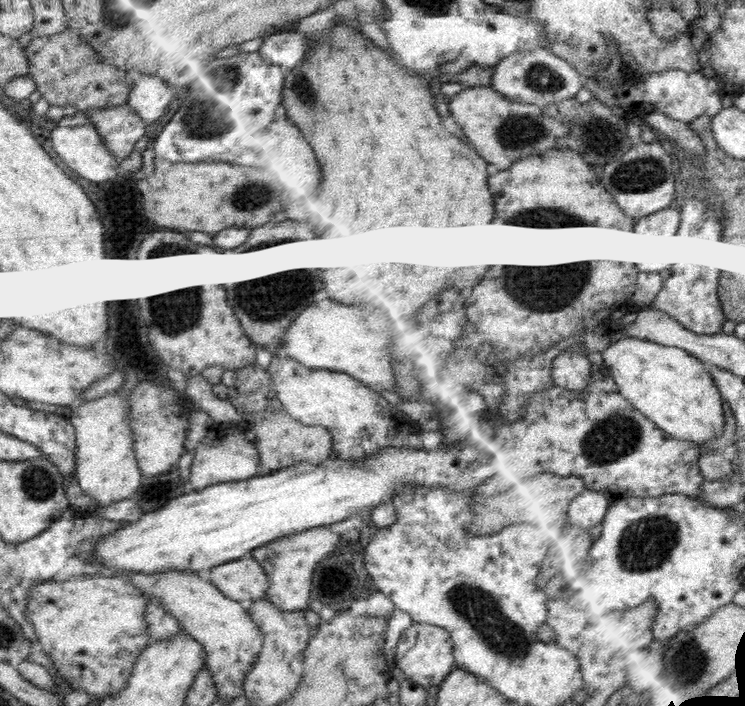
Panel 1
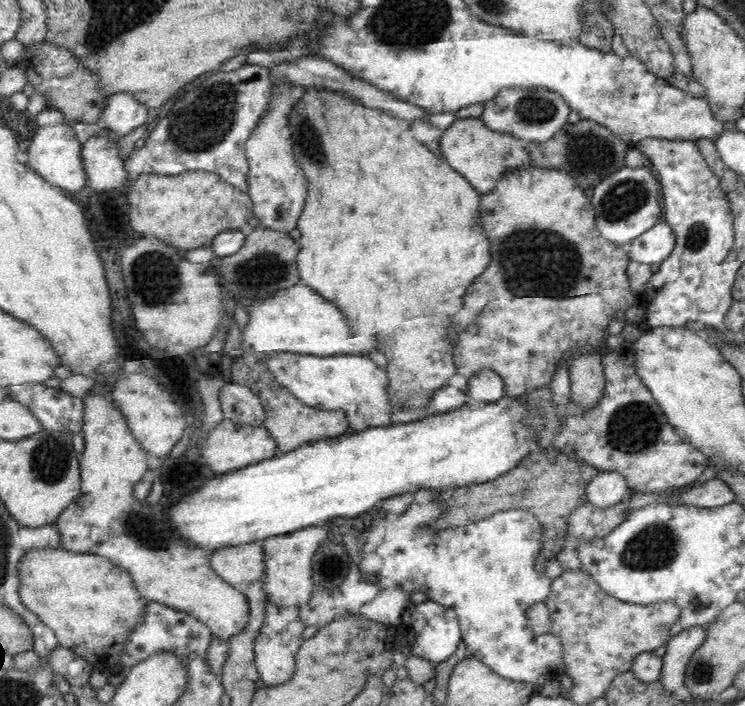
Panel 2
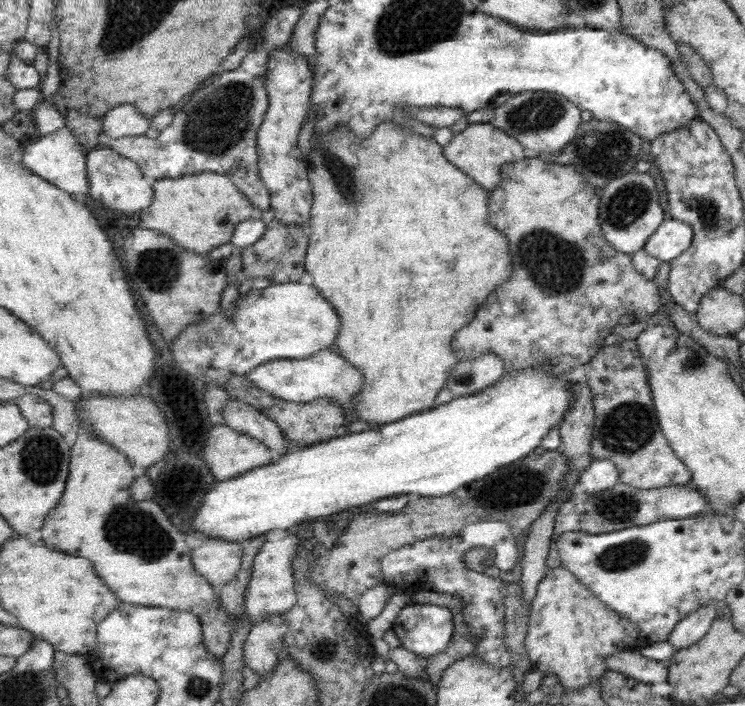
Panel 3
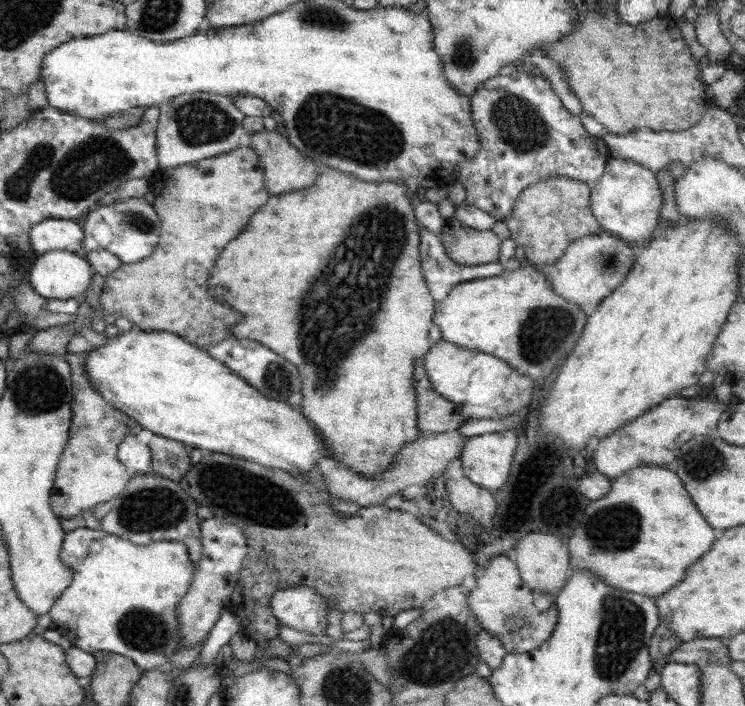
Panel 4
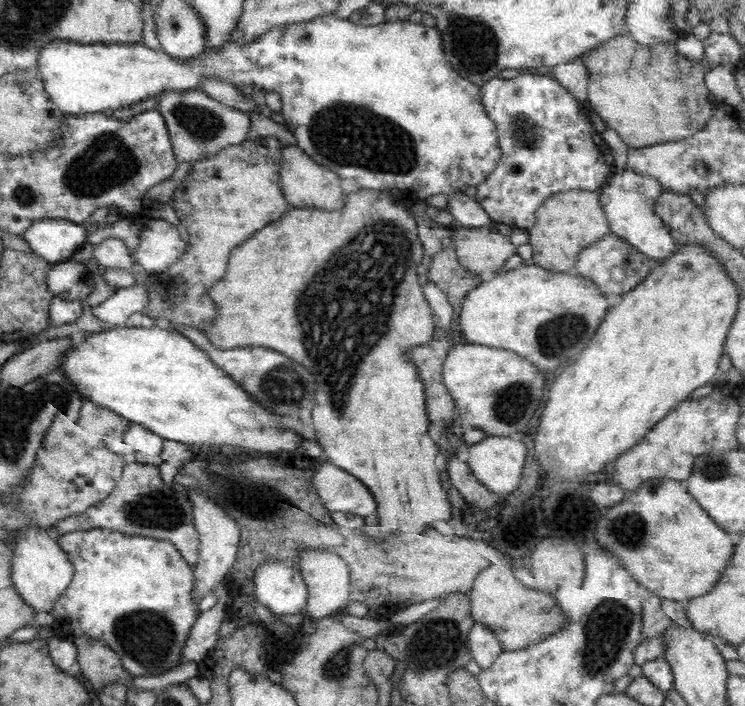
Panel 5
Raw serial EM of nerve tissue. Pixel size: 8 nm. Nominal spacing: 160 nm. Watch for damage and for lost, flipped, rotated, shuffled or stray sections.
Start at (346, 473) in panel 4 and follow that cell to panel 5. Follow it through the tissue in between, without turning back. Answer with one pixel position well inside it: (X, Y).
(336, 491)

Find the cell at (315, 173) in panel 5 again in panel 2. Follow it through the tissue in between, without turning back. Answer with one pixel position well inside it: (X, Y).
(483, 157)

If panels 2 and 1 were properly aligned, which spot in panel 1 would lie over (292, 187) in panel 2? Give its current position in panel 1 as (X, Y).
(297, 169)

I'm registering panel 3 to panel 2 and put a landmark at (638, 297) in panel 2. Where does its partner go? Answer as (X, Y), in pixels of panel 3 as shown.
(627, 299)

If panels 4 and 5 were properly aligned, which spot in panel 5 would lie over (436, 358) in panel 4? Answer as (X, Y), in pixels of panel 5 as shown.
(446, 362)

